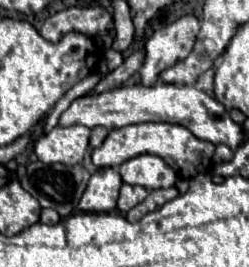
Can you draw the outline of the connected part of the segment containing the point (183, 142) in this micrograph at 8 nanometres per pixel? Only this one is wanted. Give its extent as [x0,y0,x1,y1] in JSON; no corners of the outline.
[93,123,215,179]

